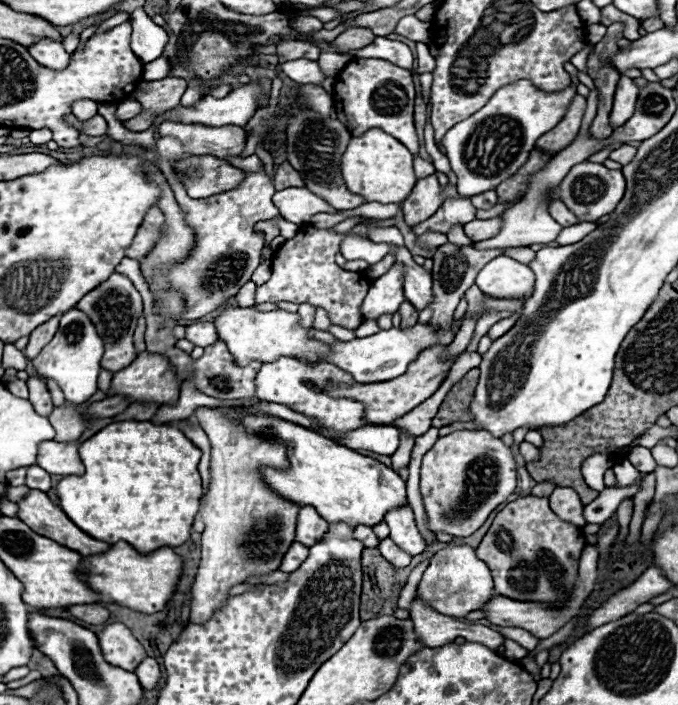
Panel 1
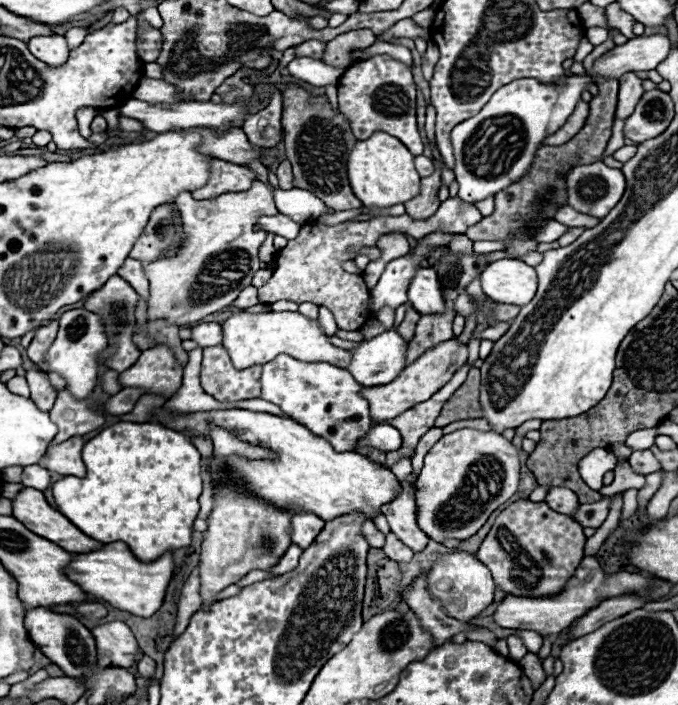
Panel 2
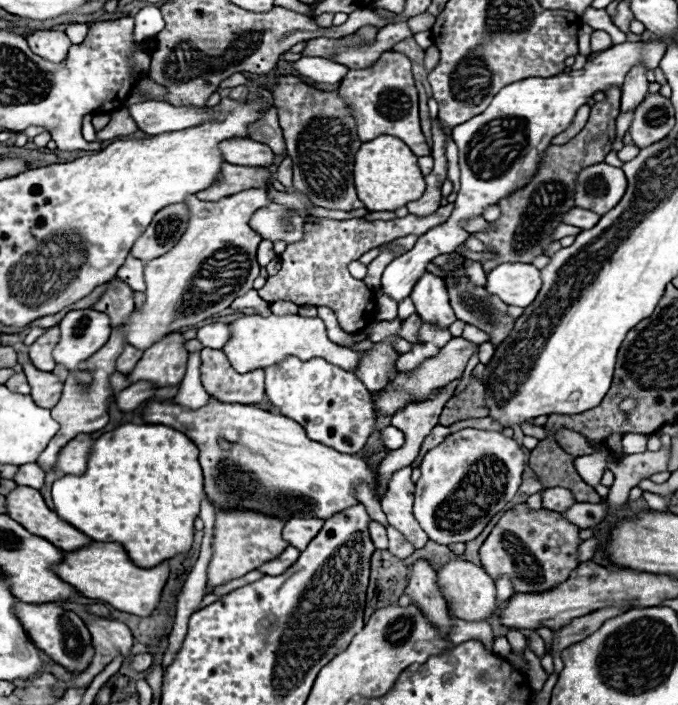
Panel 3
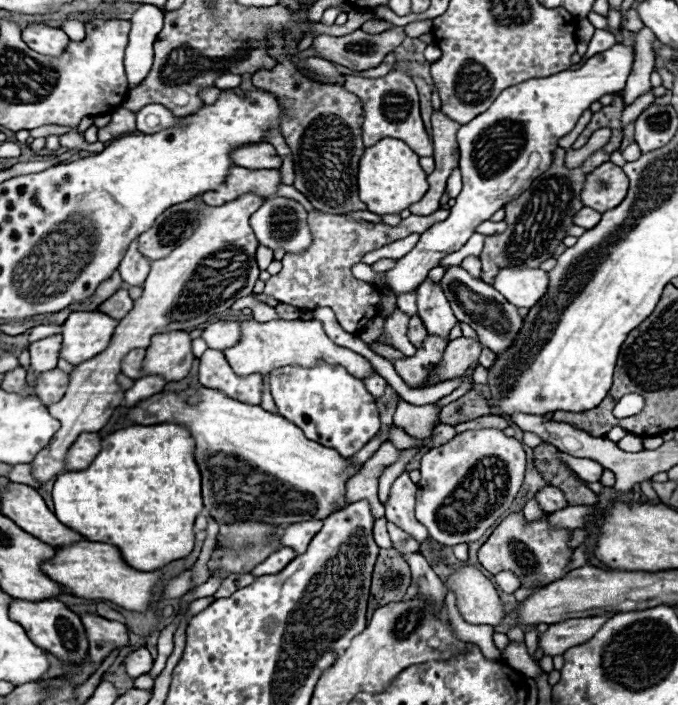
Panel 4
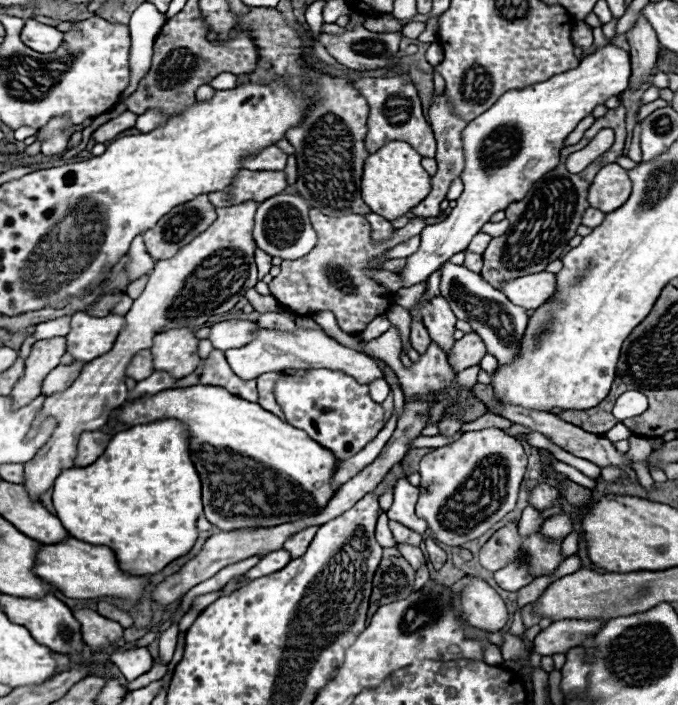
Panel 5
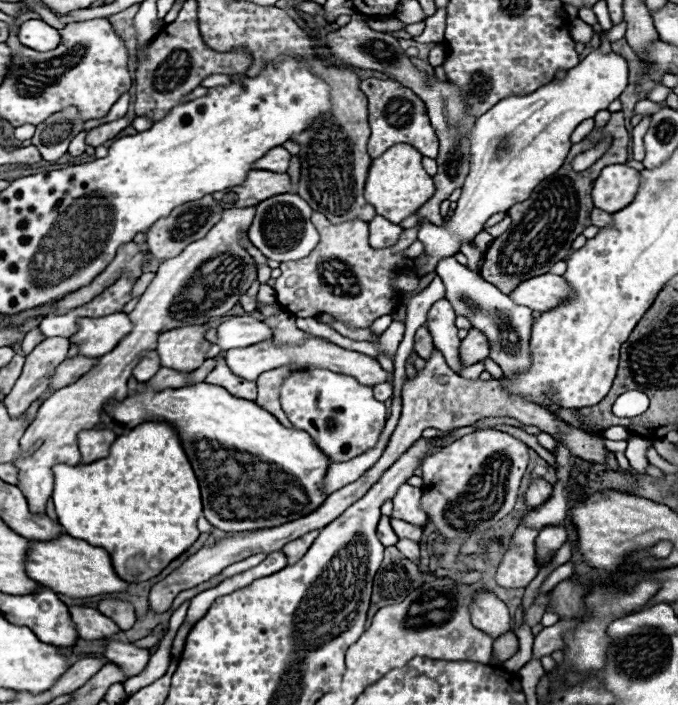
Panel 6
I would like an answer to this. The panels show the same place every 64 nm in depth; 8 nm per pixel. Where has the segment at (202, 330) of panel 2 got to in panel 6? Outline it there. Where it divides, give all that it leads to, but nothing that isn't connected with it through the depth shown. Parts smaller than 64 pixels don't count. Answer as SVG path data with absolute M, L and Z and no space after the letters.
M238 316L238 318L230 318L226 322L222 322L216 328L218 334L218 346L222 350L230 350L230 348L246 348L250 344L262 342L266 338L272 338L272 330L250 316Z

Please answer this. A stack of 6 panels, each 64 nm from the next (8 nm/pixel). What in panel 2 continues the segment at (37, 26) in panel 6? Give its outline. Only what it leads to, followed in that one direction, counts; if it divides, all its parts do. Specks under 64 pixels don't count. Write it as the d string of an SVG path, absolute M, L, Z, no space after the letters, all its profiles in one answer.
M60 34L54 36L34 36L28 42L30 52L48 66L60 66L68 60L68 44L66 38Z

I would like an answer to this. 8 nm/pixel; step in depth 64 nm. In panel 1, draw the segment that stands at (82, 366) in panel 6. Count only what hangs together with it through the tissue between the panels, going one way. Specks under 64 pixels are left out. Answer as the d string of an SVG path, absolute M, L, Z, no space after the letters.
M30 376L28 378L28 388L30 388L30 402L34 406L34 410L40 414L40 416L50 416L52 414L52 398L50 398L50 392L46 388L46 382L42 378L36 378L36 376Z

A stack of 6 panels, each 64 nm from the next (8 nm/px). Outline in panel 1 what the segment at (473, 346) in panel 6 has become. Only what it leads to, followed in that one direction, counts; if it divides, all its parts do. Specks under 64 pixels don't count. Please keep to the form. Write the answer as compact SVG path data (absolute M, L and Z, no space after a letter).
M430 348L426 352L422 352L418 356L418 360L414 360L408 368L408 372L404 376L398 376L396 380L386 380L384 384L356 384L356 386L346 386L346 384L338 384L338 386L324 386L324 392L328 392L328 396L332 398L352 398L352 400L360 400L364 404L364 420L366 424L374 424L374 426L382 426L382 424L392 424L394 420L398 420L400 416L404 416L404 412L410 412L412 408L416 408L416 404L422 404L428 396L432 396L438 386L444 382L450 366L454 360L450 362L440 362L440 354L446 348Z

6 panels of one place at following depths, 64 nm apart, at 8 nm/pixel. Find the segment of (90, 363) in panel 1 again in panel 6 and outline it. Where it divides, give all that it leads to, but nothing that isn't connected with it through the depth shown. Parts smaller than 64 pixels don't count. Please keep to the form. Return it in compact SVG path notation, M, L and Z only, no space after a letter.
M124 312L102 318L80 318L78 332L70 336L70 344L78 346L78 354L100 358L106 352L112 352L130 330L132 322Z

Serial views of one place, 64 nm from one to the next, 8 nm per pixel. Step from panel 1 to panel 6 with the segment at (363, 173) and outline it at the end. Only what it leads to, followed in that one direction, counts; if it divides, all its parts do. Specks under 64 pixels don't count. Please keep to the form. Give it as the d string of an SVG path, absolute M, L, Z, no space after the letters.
M394 144L384 154L374 158L368 168L368 178L364 186L364 198L376 208L376 214L384 216L392 224L400 224L404 218L416 214L416 210L434 192L432 178L424 172L420 164L420 152L410 144Z

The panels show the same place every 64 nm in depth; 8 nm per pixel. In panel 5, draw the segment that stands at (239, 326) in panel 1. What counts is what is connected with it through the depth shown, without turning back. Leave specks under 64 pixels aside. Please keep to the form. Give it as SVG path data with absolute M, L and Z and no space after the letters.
M296 326L294 330L282 332L276 328L256 328L254 338L244 348L232 348L226 352L226 360L240 378L258 378L264 372L280 372L284 368L296 368L296 370L312 370L312 368L334 368L348 372L352 378L360 380L360 384L368 384L382 376L376 362L360 354L356 350L350 350L346 346L340 346L336 340L326 336L322 330L310 330Z

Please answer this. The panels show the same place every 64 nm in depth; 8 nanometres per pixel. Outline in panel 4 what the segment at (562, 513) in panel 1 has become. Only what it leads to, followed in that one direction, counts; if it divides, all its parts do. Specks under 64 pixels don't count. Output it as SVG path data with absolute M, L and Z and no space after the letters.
M544 486L542 490L538 490L536 500L538 500L540 508L544 512L548 512L548 514L556 512L556 510L562 510L562 508L568 506L564 492L560 488L554 488L554 486Z

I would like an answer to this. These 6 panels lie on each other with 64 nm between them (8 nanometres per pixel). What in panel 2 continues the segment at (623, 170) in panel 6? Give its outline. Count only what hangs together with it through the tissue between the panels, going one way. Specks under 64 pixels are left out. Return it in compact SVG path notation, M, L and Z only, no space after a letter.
M594 162L594 164L574 166L566 174L566 188L568 188L568 206L572 206L578 212L584 212L588 216L604 218L620 202L620 198L626 190L626 180L620 170L608 168L604 162Z

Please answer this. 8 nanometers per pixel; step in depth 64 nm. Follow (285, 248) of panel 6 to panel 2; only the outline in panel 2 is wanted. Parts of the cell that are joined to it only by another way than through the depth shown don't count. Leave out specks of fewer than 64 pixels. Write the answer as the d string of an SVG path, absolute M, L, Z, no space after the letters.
M276 214L276 216L262 216L258 220L260 228L266 232L274 232L276 236L284 236L286 240L294 240L300 232L300 224L296 224L294 220L286 218L284 214Z

